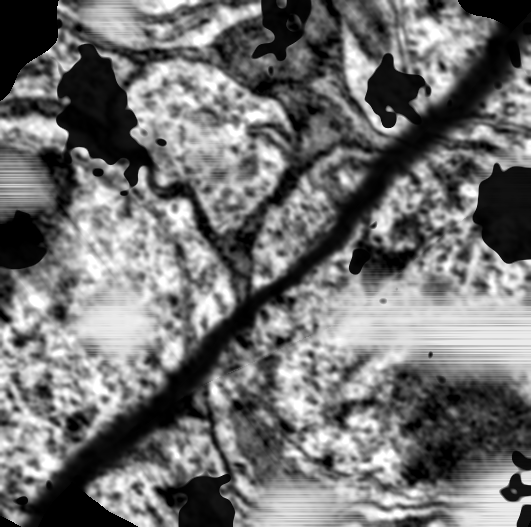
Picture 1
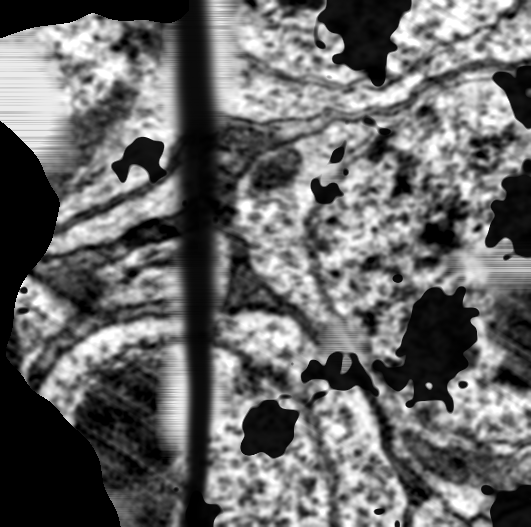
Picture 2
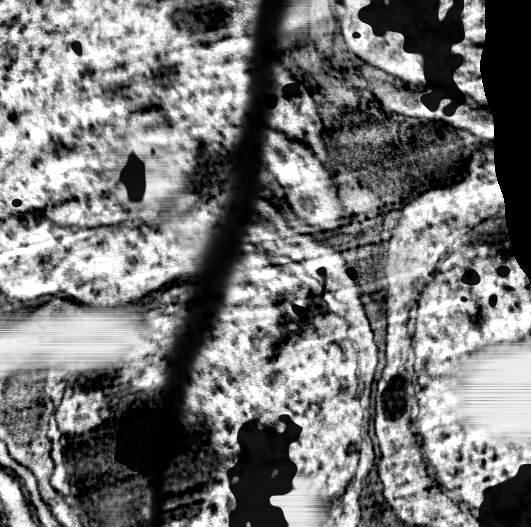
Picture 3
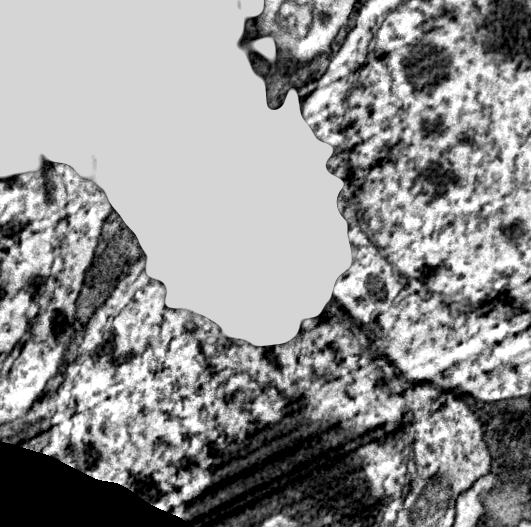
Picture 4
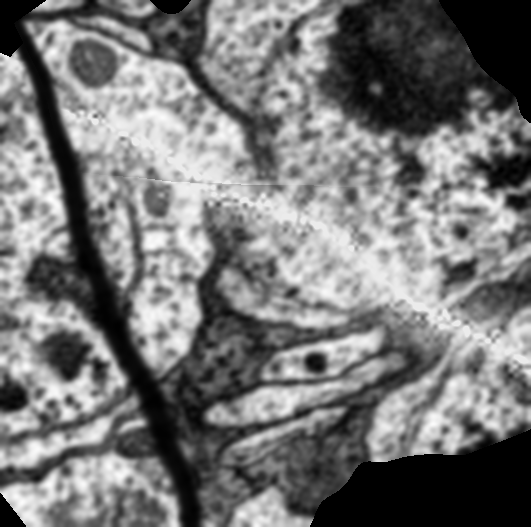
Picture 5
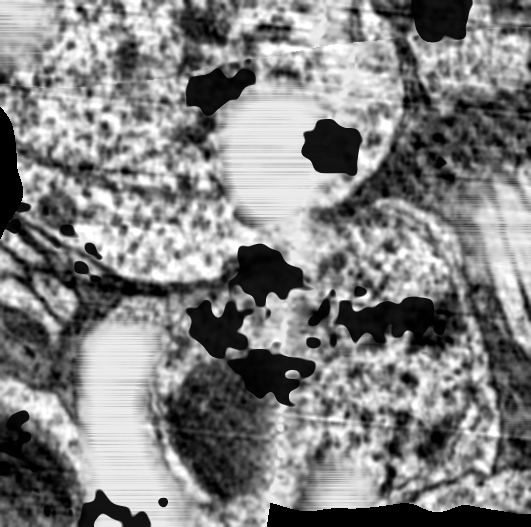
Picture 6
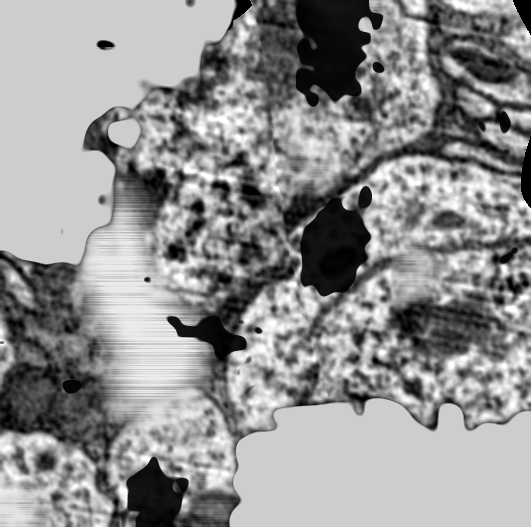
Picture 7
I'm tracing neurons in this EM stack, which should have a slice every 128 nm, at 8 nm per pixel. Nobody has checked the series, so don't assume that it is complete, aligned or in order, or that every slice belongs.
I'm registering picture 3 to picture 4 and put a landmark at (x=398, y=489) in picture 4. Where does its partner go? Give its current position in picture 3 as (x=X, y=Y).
(x=67, y=420)

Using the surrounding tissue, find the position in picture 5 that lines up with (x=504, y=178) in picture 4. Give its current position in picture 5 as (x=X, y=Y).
(x=44, y=219)

